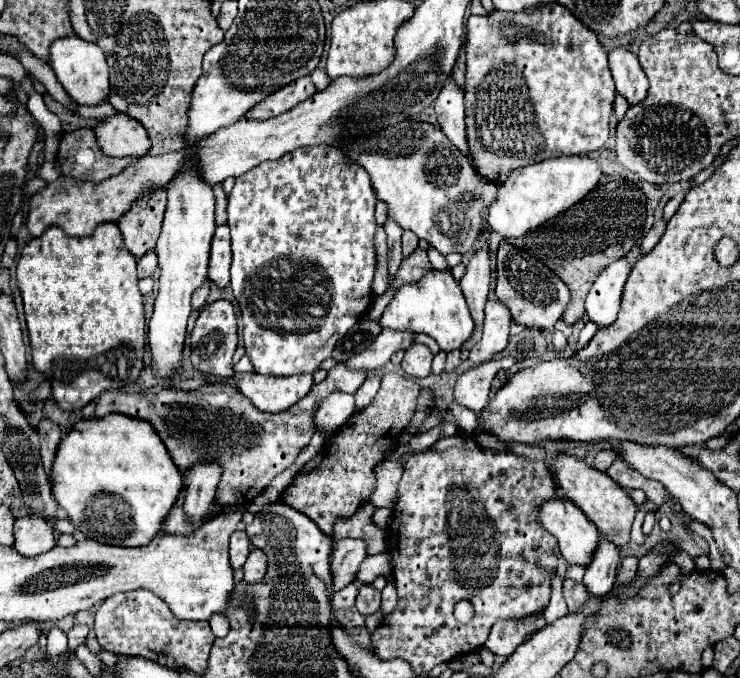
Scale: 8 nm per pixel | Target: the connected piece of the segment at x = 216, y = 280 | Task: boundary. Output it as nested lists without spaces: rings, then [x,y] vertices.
[[[213,244],[209,262],[209,280],[217,288],[225,288],[229,284],[229,266],[231,266],[231,244]]]

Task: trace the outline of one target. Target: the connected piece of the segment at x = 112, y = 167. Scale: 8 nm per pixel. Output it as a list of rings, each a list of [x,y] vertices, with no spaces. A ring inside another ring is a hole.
[[[89,128],[63,134],[59,142],[59,152],[57,152],[61,174],[73,176],[75,180],[85,180],[85,182],[101,182],[109,176],[119,174],[125,166],[137,160],[139,158],[105,156],[95,140],[95,132]]]

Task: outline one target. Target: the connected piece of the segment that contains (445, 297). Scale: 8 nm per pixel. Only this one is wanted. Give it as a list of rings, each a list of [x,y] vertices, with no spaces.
[[[439,270],[427,272],[425,278],[417,284],[399,288],[391,298],[391,302],[387,304],[387,308],[383,310],[379,324],[381,328],[393,328],[393,330],[407,328],[417,334],[419,332],[429,334],[443,352],[461,350],[461,346],[471,338],[475,328],[457,280],[449,272],[439,272]]]

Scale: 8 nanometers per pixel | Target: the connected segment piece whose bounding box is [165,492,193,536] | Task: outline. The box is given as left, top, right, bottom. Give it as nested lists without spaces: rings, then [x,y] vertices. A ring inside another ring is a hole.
[[[185,492],[177,500],[175,508],[169,512],[169,516],[165,520],[165,530],[171,532],[171,534],[185,534],[185,536],[189,536],[189,534],[193,534],[193,530],[189,528],[189,522],[185,522],[185,514],[183,514],[183,502],[185,500],[183,498],[185,498]]]

